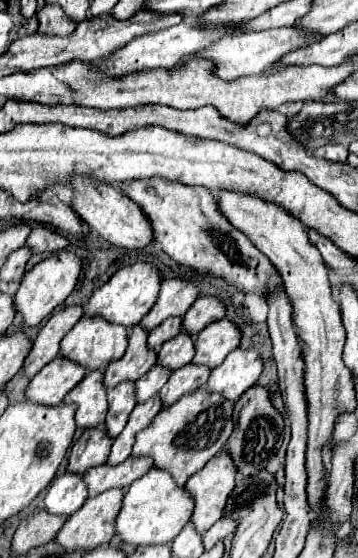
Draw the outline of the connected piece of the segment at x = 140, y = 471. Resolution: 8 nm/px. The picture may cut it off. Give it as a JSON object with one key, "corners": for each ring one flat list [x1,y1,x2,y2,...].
{"corners":[[125,460,117,468,109,468,107,464,91,468,87,474,83,474,83,482,87,484,89,496,99,496,105,490,111,488,127,488,137,478,147,474,151,468,149,460]]}

